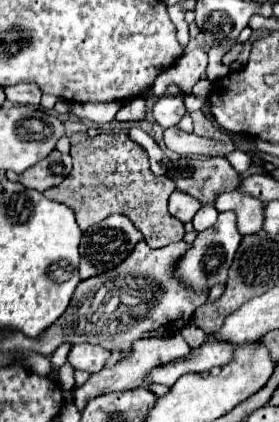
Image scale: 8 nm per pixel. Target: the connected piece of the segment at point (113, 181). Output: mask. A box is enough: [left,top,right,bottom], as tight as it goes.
[43,133,185,247]

